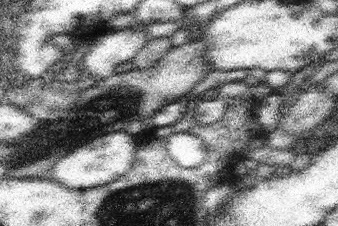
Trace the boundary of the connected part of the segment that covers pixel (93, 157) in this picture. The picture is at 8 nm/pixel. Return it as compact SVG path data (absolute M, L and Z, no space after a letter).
M122 129L84 142L54 163L50 169L52 179L74 189L93 188L116 181L132 167L137 150L135 140L134 135Z

